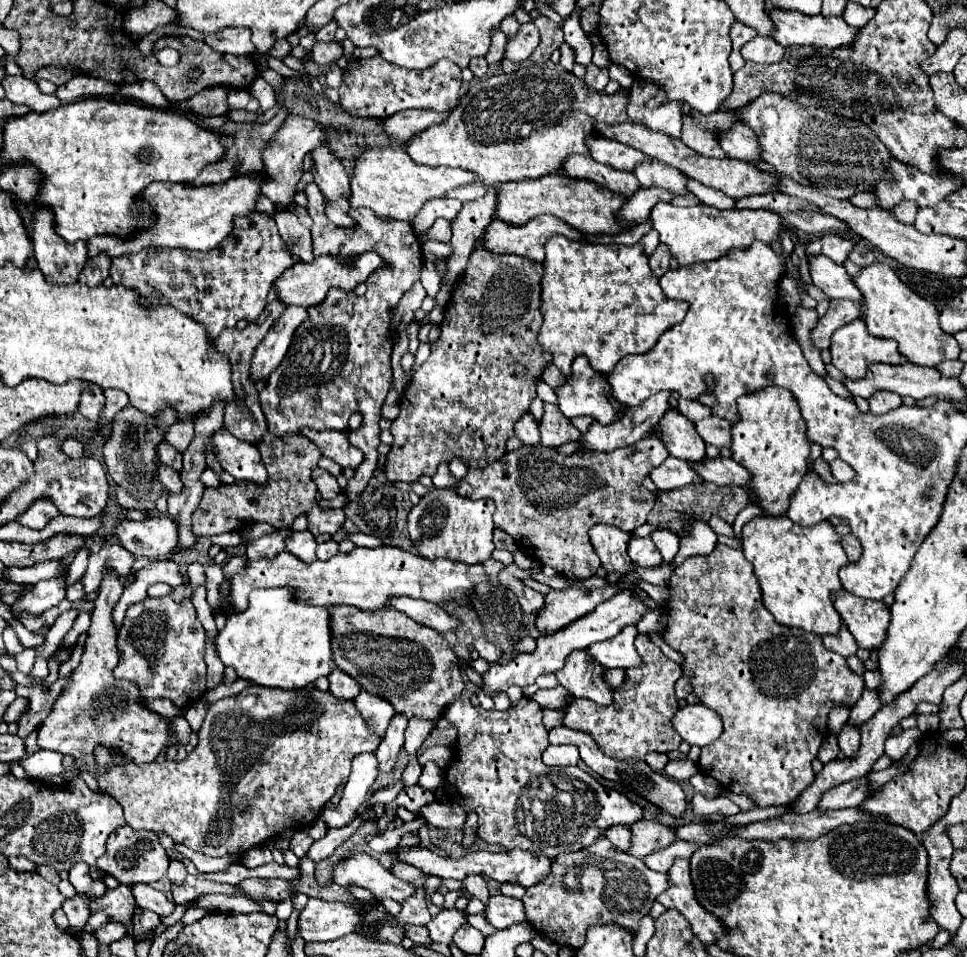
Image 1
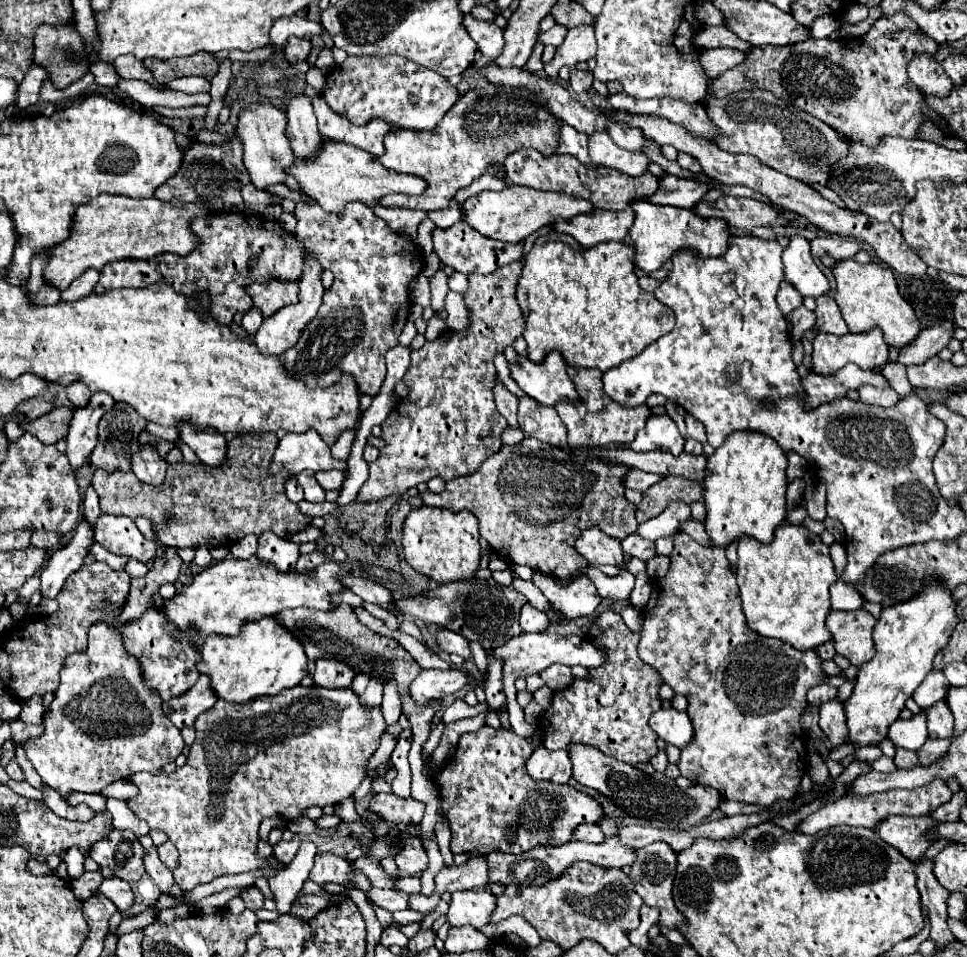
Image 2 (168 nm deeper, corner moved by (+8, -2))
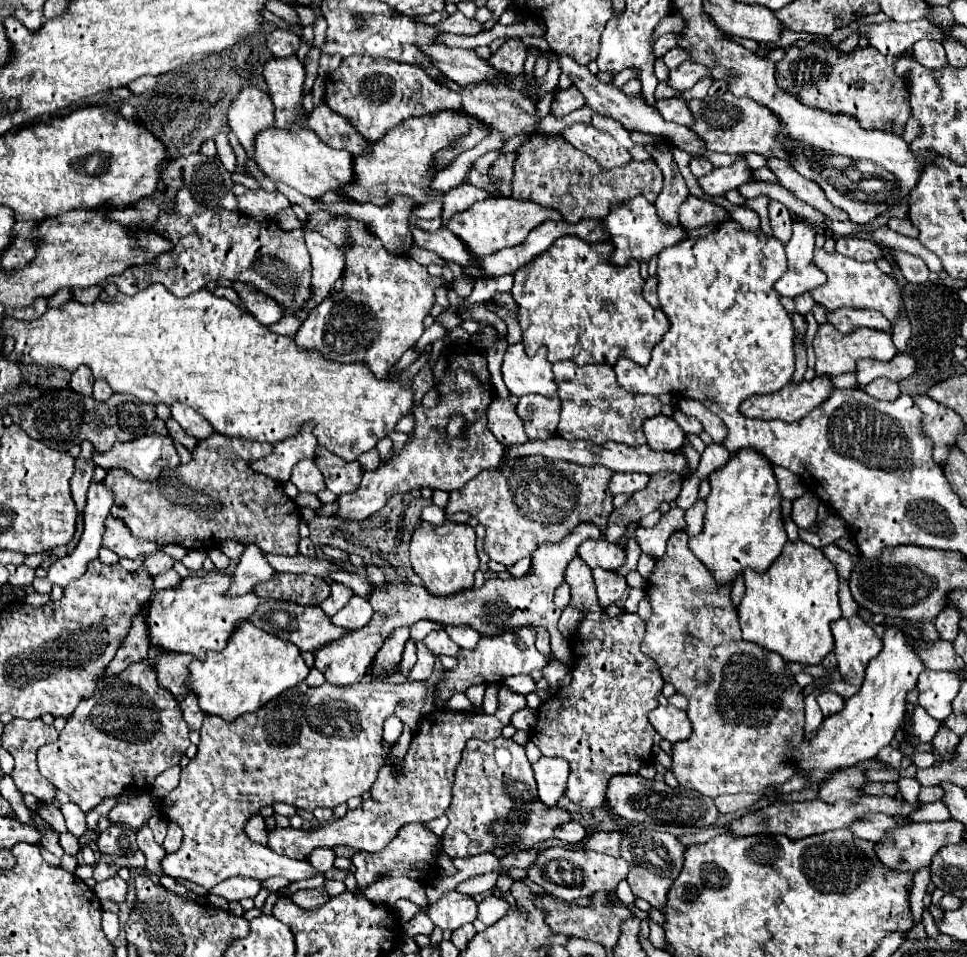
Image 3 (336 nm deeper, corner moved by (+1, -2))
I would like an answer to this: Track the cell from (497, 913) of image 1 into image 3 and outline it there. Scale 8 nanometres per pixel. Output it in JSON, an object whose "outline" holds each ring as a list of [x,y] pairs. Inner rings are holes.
{"outline":[[[449,891],[437,903],[427,909],[431,921],[441,929],[459,929],[465,923],[473,923],[477,917],[477,901],[469,895]]]}

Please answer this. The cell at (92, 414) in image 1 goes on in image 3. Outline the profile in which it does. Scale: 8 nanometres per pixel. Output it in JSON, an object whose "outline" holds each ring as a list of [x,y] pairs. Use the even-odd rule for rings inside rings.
{"outline":[[[79,367],[73,375],[71,375],[71,389],[73,391],[77,391],[77,393],[81,393],[81,395],[85,395],[85,397],[91,397],[91,393],[93,393],[93,383],[95,383],[95,379],[93,379],[93,375],[91,375],[91,371],[87,371],[87,367]]]}

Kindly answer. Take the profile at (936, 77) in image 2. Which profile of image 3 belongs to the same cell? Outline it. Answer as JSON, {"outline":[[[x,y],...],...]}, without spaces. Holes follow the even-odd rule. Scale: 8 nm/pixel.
{"outline":[[[929,39],[915,43],[913,57],[923,67],[929,67],[929,69],[935,69],[935,71],[947,67],[947,55],[945,55],[943,45],[935,43],[935,41],[929,41]]]}

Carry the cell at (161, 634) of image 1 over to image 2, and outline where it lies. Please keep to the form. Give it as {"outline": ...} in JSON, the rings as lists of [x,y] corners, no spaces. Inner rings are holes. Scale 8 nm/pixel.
{"outline":[[[154,609],[146,611],[142,615],[142,619],[126,625],[124,633],[122,633],[126,651],[142,663],[142,671],[144,671],[144,679],[146,679],[148,687],[158,691],[164,701],[186,693],[200,677],[200,673],[196,669],[200,653],[194,647],[190,647],[188,641],[184,641],[184,643],[176,641],[172,637],[172,633],[174,633],[174,627],[164,619],[164,615],[154,613]]]}

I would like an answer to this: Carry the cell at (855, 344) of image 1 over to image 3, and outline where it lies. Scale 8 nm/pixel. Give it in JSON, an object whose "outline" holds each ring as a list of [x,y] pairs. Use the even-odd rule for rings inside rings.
{"outline":[[[831,323],[819,325],[817,337],[813,341],[815,355],[817,355],[817,365],[815,371],[817,375],[829,373],[829,375],[843,375],[843,373],[855,373],[857,371],[857,361],[859,359],[879,359],[879,361],[889,361],[895,357],[897,349],[891,341],[891,333],[879,331],[879,329],[869,329],[861,327],[859,331],[851,335],[841,335]]]}

